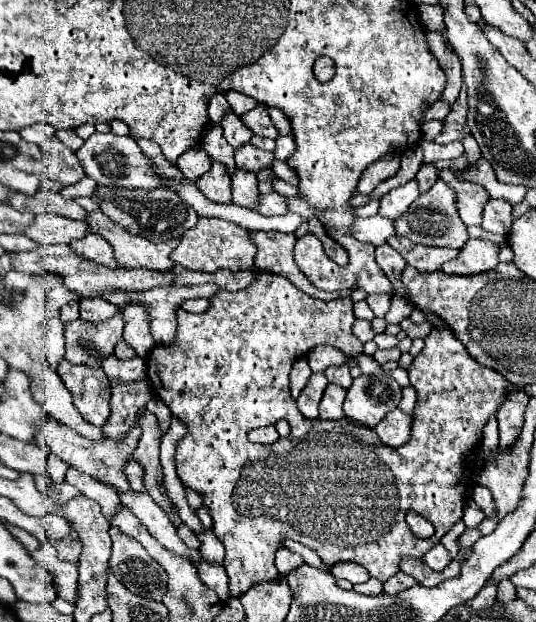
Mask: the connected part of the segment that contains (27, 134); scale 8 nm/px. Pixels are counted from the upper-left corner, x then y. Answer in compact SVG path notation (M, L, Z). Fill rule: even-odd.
M38 123L38 125L30 125L30 127L24 127L20 129L20 137L24 141L30 141L30 143L36 143L36 145L42 145L46 139L54 137L54 127L50 127L50 123Z

